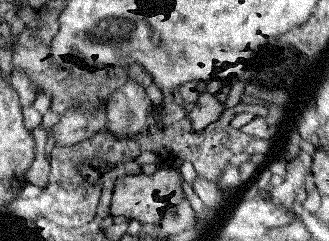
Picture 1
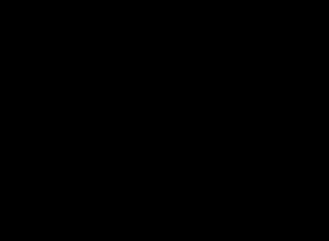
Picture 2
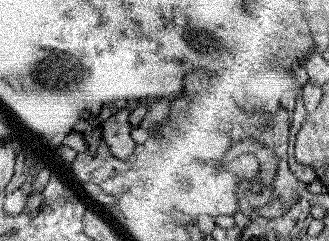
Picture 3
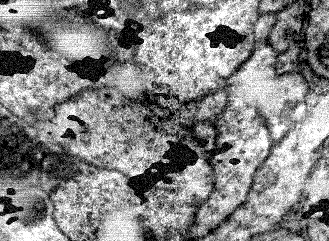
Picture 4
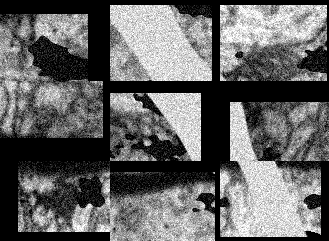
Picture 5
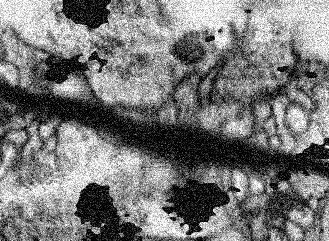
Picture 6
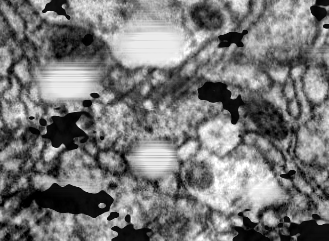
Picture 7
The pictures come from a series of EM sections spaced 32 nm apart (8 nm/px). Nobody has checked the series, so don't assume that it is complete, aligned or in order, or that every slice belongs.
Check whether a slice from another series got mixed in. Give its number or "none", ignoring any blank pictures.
4

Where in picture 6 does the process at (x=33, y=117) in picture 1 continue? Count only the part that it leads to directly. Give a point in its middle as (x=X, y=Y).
(x=298, y=118)

